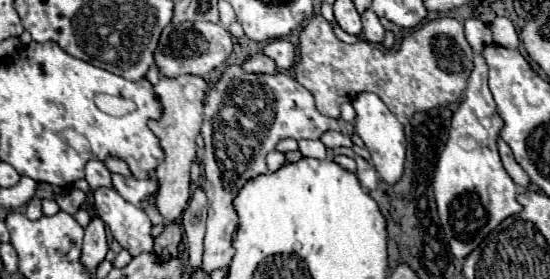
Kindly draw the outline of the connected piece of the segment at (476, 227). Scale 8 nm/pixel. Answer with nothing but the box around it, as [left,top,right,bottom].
[433,18,521,260]

